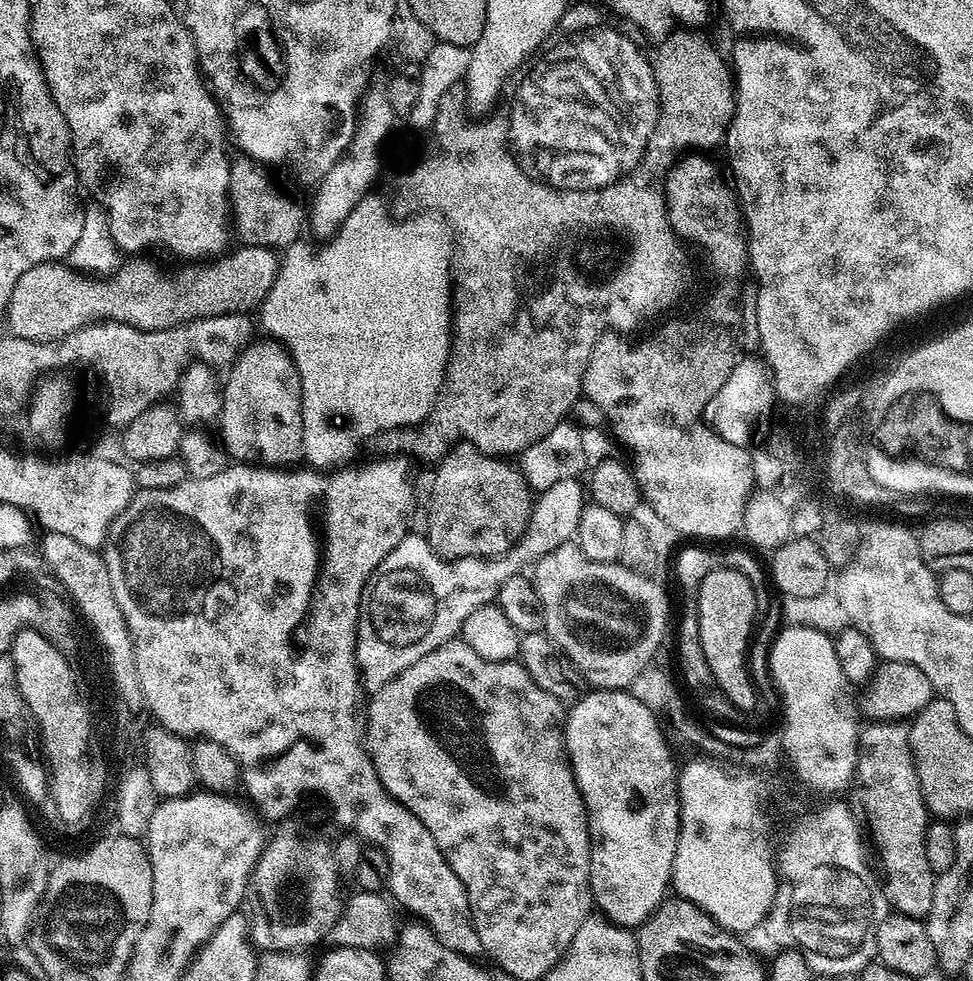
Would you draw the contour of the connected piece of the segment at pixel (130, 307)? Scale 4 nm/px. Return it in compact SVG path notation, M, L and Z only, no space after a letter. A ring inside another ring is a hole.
M240 246L237 252L230 252L219 258L209 259L207 262L185 263L188 265L178 269L177 272L167 272L156 260L128 258L114 272L103 278L77 271L64 262L30 266L30 270L26 270L26 274L22 274L18 282L14 282L14 294L10 294L8 299L7 331L30 342L54 342L63 336L69 336L71 332L77 332L87 324L106 320L117 320L120 324L129 324L149 332L173 328L179 324L188 324L191 320L201 320L211 316L251 313L259 309L261 302L266 298L277 270L282 267L281 261L276 261L277 253L271 248Z

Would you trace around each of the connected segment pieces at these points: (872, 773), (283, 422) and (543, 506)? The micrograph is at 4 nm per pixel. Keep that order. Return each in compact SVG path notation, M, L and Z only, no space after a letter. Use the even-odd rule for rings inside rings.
M898 720L865 725L856 737L856 772L846 792L846 803L866 833L867 843L876 847L889 909L893 913L901 912L904 918L924 918L930 910L930 902L934 902L937 873L930 870L930 861L926 859L930 813L924 804L908 745L909 725Z
M271 338L253 339L251 343L240 349L239 356L232 361L227 369L228 380L223 381L224 401L220 407L218 425L222 447L233 461L241 464L258 464L266 468L284 468L301 463L302 450L302 382L292 361L288 349L279 340Z
M579 479L568 481L560 481L550 486L549 489L541 491L535 497L532 505L532 513L528 516L528 525L523 533L520 534L520 540L510 548L508 552L504 552L500 556L489 556L487 559L483 556L461 556L459 558L445 558L439 556L429 546L427 539L420 534L409 534L402 538L402 542L398 542L398 546L394 546L394 550L390 554L386 554L386 558L382 558L382 562L378 562L378 566L374 570L374 574L370 574L370 578L366 582L366 586L362 590L362 598L360 599L360 617L358 618L358 626L356 627L356 666L360 670L360 679L362 688L365 693L371 694L377 692L382 686L386 686L386 682L390 682L395 676L400 676L402 670L406 670L410 666L414 666L414 662L418 662L418 658L426 658L426 654L430 654L434 650L438 650L438 646L442 646L446 642L457 639L461 635L466 618L470 618L470 614L474 614L474 610L481 608L483 604L493 603L499 597L502 590L502 582L507 582L510 578L521 575L529 566L535 565L537 560L541 560L546 554L550 554L550 550L554 550L558 546L569 543L575 537L578 530L578 518L582 514L586 503L586 492L582 487Z

